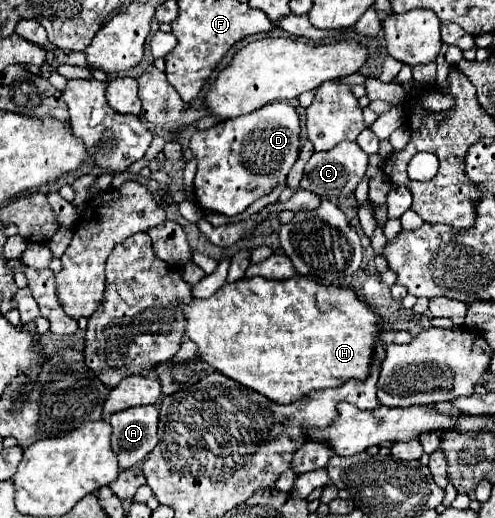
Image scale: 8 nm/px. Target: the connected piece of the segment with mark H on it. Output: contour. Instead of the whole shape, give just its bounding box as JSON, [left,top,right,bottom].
[181,275,379,403]

